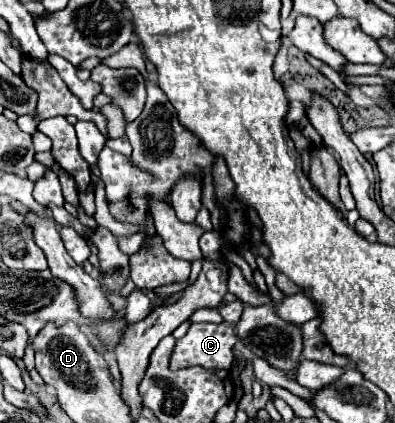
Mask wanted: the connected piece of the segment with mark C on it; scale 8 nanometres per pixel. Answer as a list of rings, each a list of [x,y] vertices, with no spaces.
[[[192,324],[184,338],[176,342],[172,370],[186,366],[230,368],[234,362],[232,346],[238,342],[232,324]]]

